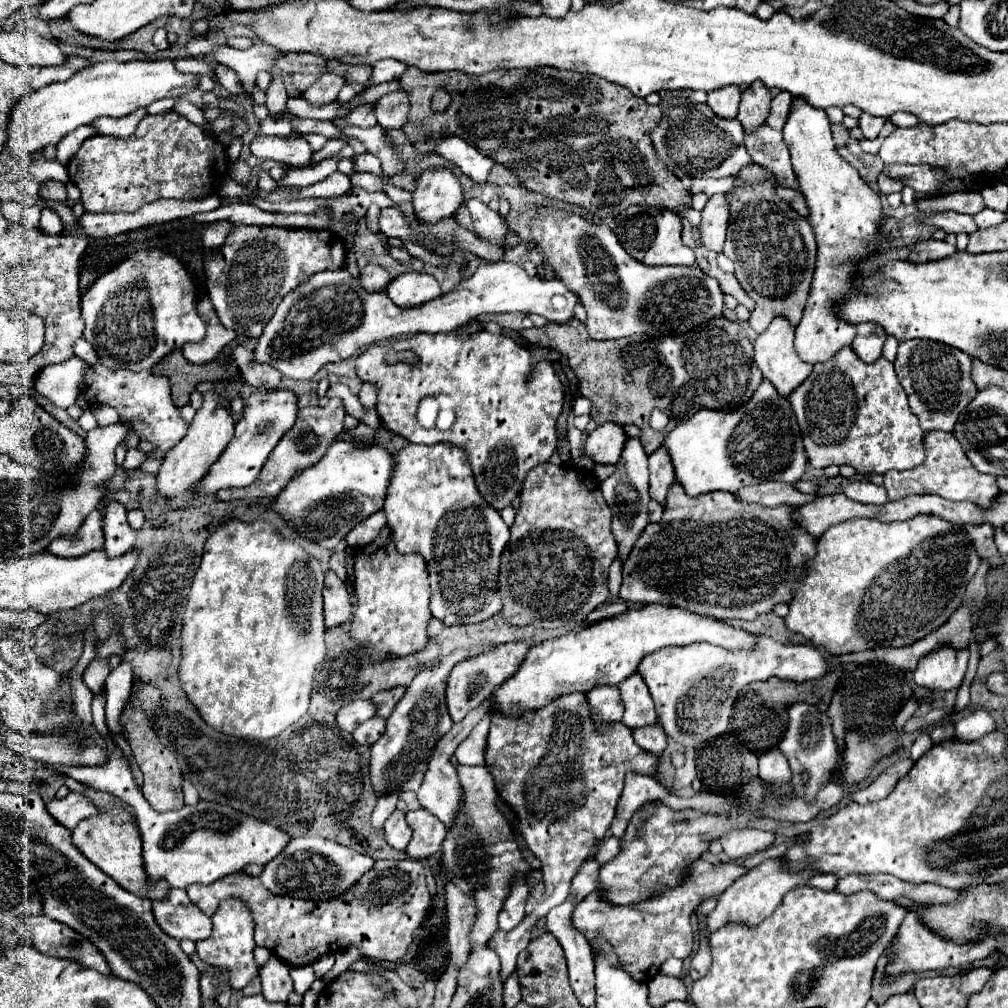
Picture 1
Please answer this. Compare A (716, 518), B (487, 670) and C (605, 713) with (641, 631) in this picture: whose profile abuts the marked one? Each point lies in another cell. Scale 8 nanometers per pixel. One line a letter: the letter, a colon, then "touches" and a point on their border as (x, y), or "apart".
A: touches (680, 607)
B: touches (513, 674)
C: touches (601, 684)

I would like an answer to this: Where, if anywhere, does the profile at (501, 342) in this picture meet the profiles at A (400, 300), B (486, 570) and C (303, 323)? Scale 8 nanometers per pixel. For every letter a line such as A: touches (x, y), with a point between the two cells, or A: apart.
A: apart
B: touches (469, 467)
C: touches (409, 335)

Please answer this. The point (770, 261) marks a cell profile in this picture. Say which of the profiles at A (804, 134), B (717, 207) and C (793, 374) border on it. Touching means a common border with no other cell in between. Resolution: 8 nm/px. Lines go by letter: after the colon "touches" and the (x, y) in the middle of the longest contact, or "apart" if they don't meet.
A: touches (813, 270)
B: touches (728, 220)
C: touches (777, 316)

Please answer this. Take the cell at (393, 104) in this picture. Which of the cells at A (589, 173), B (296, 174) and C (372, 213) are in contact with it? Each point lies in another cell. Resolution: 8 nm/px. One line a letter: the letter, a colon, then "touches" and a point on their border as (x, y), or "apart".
A: touches (409, 107)
B: apart
C: apart

